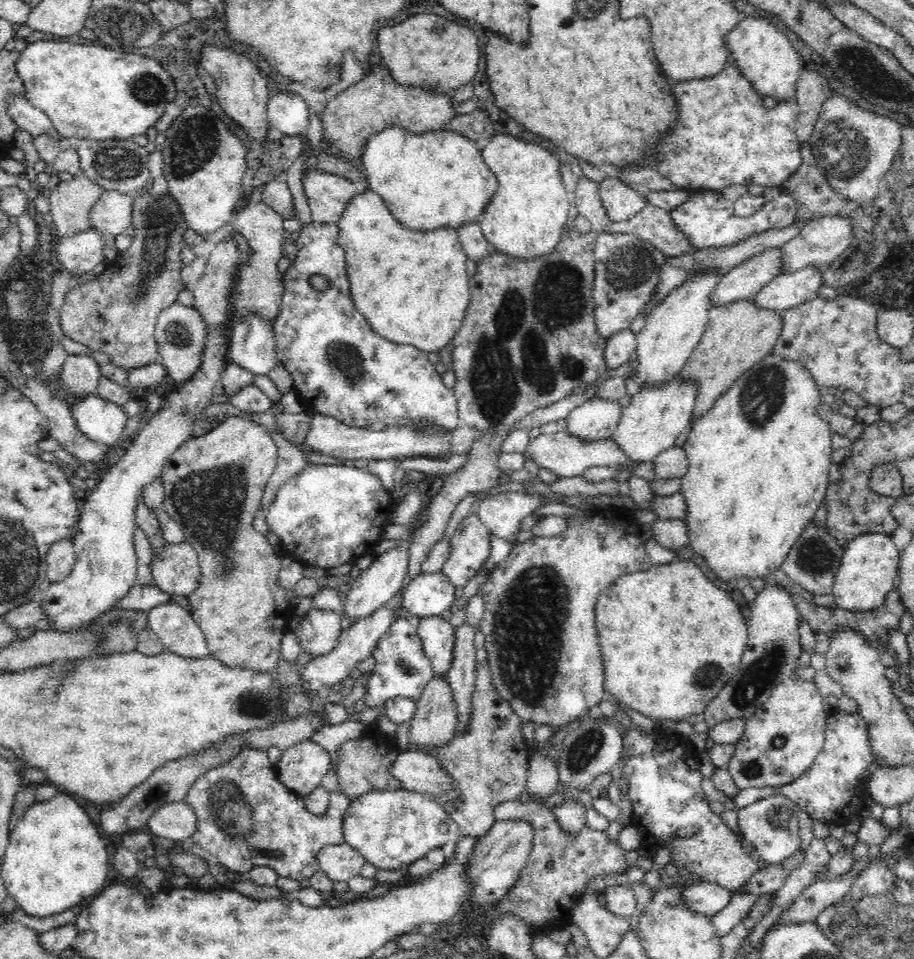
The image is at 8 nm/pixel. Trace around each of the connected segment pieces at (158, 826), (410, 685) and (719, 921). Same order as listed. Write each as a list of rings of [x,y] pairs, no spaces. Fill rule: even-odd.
[[[185,801],[163,804],[149,818],[148,828],[153,837],[164,837],[181,844],[197,832],[198,822],[194,809]]]
[[[399,616],[394,618],[390,631],[386,632],[384,636],[380,636],[380,640],[378,640],[376,648],[370,652],[370,656],[374,658],[375,665],[367,682],[367,706],[382,706],[387,700],[396,698],[396,696],[412,698],[416,701],[432,678],[431,660],[422,648],[416,622],[412,622],[411,618]]]
[[[742,889],[732,892],[730,904],[711,919],[718,936],[726,936],[739,922],[744,920],[756,903],[758,896]]]

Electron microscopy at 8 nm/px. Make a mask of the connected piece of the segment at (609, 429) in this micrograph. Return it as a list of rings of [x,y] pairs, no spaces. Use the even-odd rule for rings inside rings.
[[[592,396],[566,416],[567,431],[584,440],[610,438],[620,423],[622,412],[618,400]]]

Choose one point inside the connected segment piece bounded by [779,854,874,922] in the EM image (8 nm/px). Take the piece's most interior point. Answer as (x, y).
(821, 894)

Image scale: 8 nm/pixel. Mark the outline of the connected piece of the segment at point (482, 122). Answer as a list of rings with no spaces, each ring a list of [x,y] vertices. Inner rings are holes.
[[[479,107],[469,114],[456,115],[445,127],[474,141],[489,139],[495,132],[494,125],[489,120],[487,112]]]

